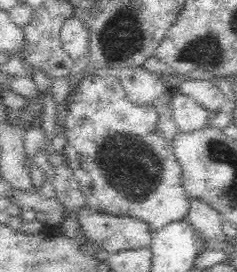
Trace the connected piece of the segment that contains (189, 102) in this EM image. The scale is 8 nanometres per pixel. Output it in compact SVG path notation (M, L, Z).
M173 87L171 89L171 108L174 127L185 134L208 126L213 115L195 99L182 95Z

